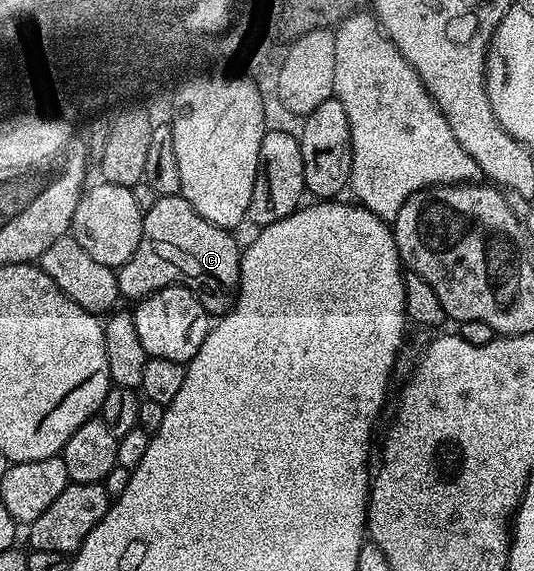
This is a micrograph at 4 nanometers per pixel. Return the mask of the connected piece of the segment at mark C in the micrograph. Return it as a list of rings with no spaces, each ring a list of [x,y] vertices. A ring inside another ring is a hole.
[[[178,194],[160,196],[152,208],[142,215],[142,235],[140,244],[136,244],[136,252],[122,266],[117,267],[118,293],[123,299],[141,300],[154,294],[165,286],[187,286],[200,300],[200,304],[211,316],[227,314],[234,304],[238,292],[238,277],[242,263],[242,250],[236,244],[233,233],[229,229],[204,220],[188,204],[188,200]]]

